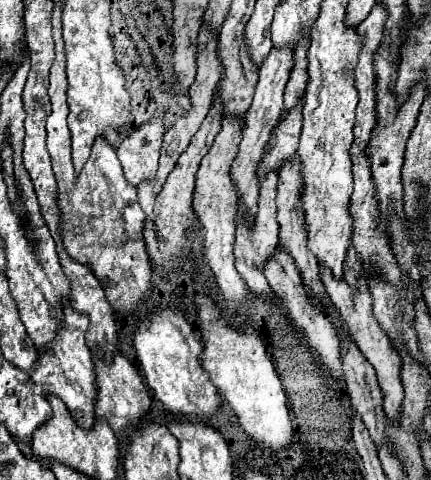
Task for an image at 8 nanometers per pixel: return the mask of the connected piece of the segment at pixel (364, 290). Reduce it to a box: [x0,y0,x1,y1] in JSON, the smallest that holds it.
[320,267,404,425]

